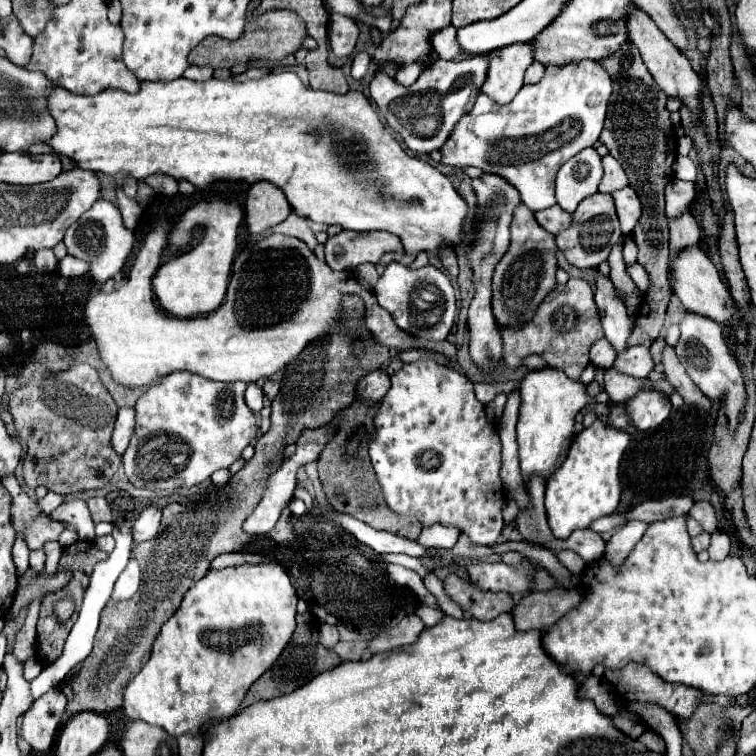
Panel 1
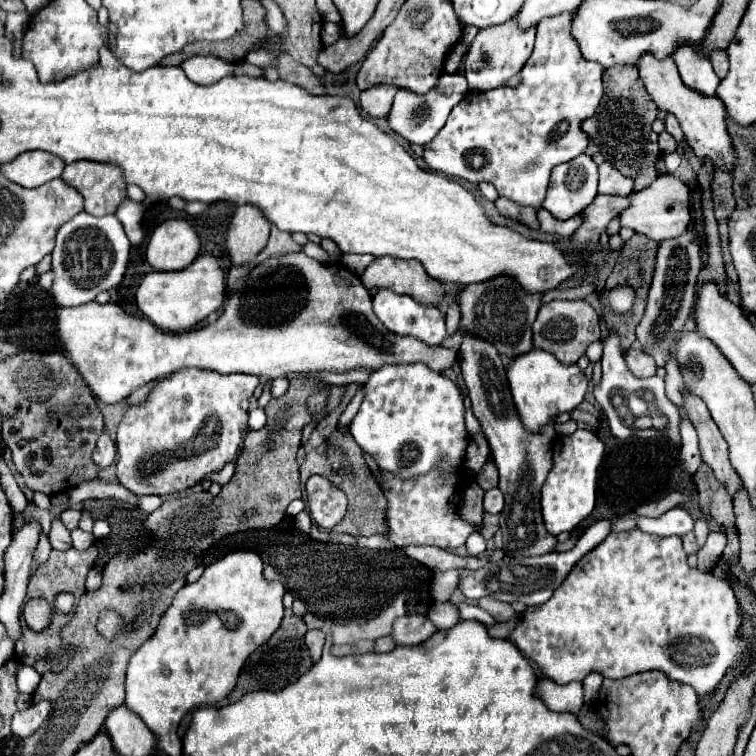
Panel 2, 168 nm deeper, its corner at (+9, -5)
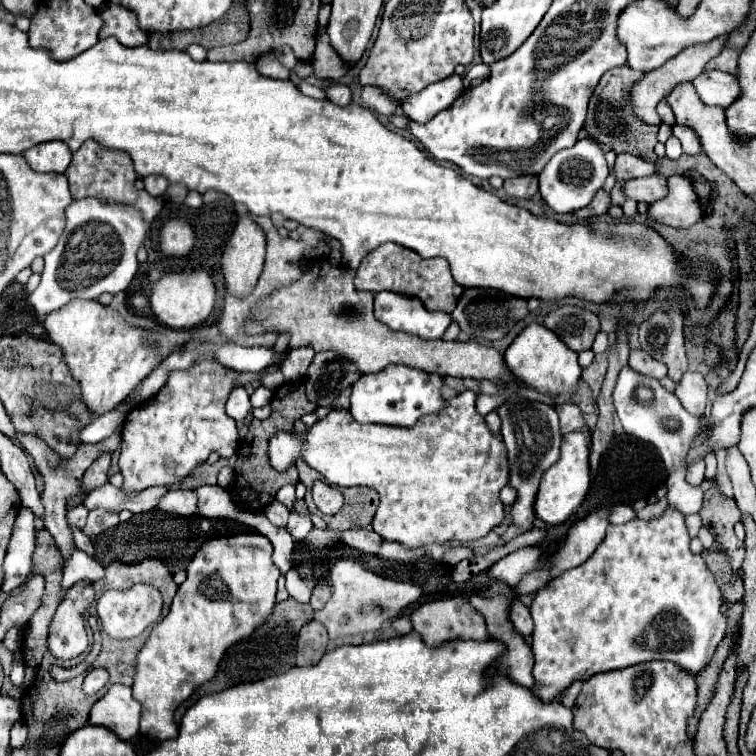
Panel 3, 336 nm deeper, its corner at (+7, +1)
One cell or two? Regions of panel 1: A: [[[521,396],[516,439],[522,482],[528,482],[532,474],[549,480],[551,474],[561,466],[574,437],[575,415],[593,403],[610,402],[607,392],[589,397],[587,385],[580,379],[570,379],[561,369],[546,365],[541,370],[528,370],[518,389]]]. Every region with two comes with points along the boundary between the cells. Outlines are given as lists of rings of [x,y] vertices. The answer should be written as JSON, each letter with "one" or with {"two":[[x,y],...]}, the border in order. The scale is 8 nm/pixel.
{"A":"one"}

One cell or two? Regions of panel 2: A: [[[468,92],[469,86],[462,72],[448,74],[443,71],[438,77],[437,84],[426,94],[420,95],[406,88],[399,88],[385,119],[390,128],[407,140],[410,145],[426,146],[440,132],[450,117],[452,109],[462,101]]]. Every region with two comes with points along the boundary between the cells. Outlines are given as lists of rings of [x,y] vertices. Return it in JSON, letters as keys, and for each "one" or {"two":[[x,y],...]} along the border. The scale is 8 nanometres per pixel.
{"A":"one"}

